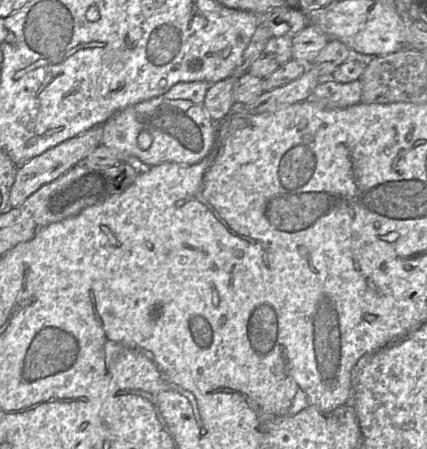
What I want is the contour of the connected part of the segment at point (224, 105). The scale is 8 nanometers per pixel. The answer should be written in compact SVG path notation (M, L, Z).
M228 77L212 84L208 89L204 98L204 106L213 122L220 123L234 108L233 88L236 80L238 78Z

